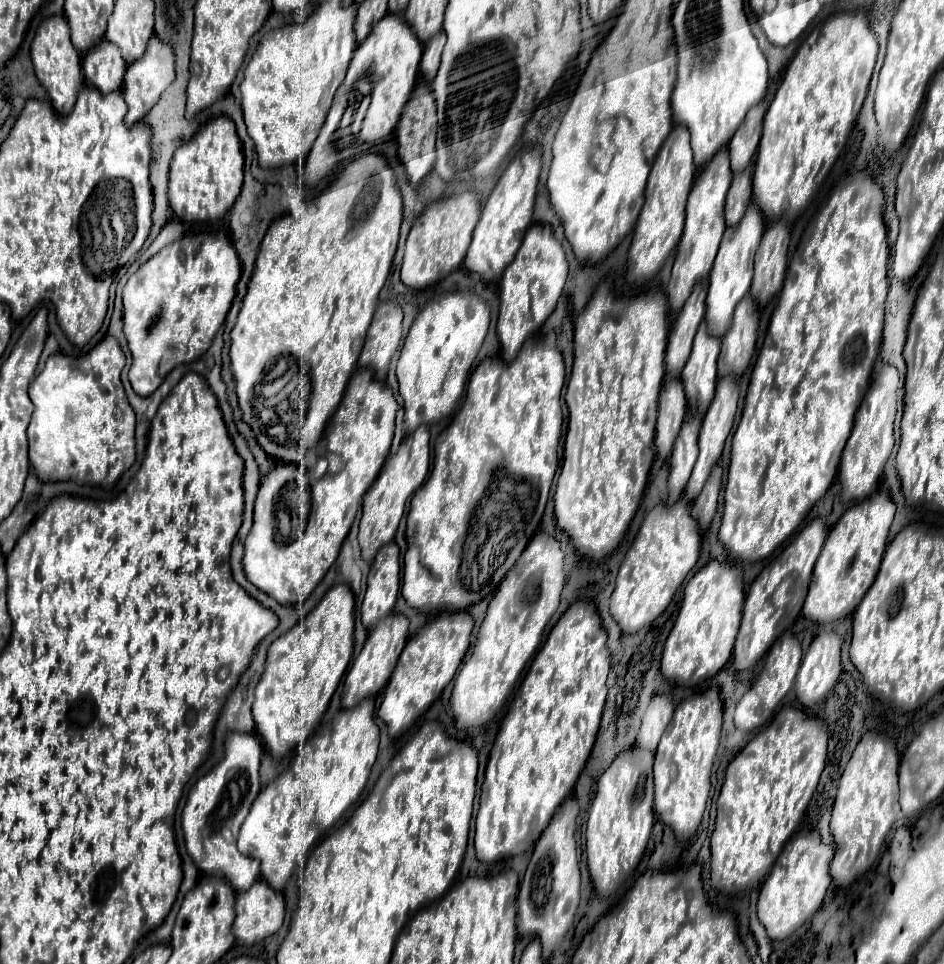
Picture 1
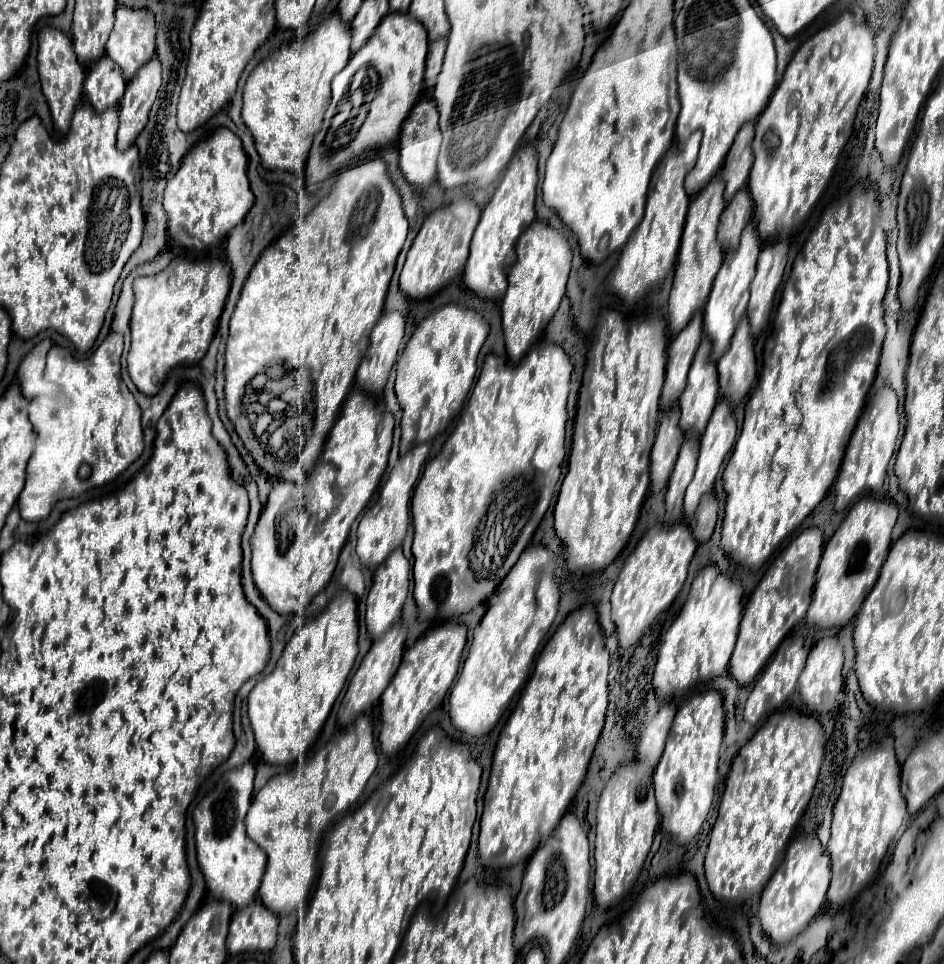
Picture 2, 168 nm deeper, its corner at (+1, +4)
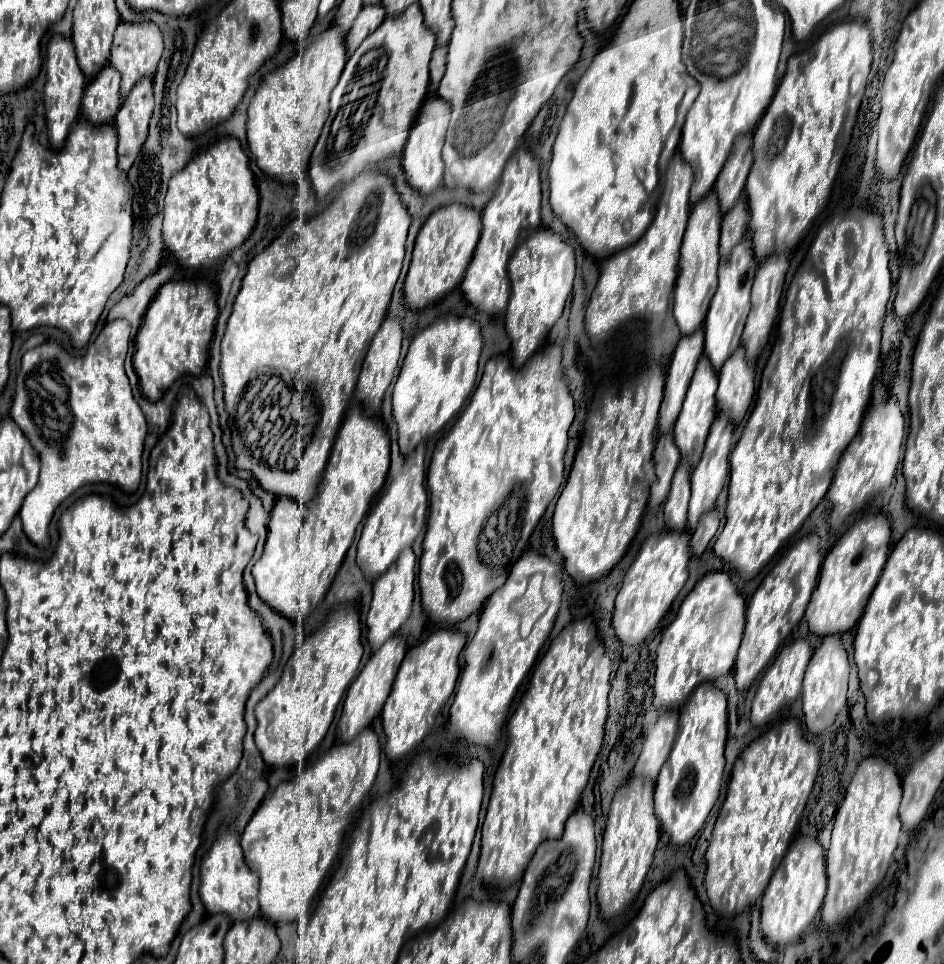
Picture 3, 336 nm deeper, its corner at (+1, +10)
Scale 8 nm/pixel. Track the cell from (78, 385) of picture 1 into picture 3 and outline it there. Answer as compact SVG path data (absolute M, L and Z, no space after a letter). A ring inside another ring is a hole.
M125 318L113 320L103 326L101 334L95 338L95 342L81 358L69 356L57 342L45 342L29 350L21 360L11 416L15 424L23 430L23 434L29 438L33 450L37 452L41 462L41 474L37 486L27 494L19 516L23 520L25 536L39 548L47 548L51 544L49 536L51 518L57 506L65 498L69 498L77 488L85 484L105 482L121 488L125 494L133 494L141 482L141 456L147 424L139 404L131 396L129 380L123 370L129 332L131 332L129 320Z

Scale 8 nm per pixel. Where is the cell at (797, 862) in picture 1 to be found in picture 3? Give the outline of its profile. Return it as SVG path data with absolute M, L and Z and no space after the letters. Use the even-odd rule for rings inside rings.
M801 836L791 844L789 852L785 854L765 890L765 900L761 902L761 930L765 938L775 946L785 946L799 940L809 924L815 920L825 898L825 890L825 850L817 842L817 838Z

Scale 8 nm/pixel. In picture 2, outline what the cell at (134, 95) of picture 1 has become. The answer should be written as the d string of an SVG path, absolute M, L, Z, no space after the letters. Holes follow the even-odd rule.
M151 58L147 66L141 66L133 76L133 82L127 82L127 90L119 102L119 130L117 130L117 146L123 150L131 146L137 134L145 128L149 110L157 98L161 88L161 62L159 58Z

